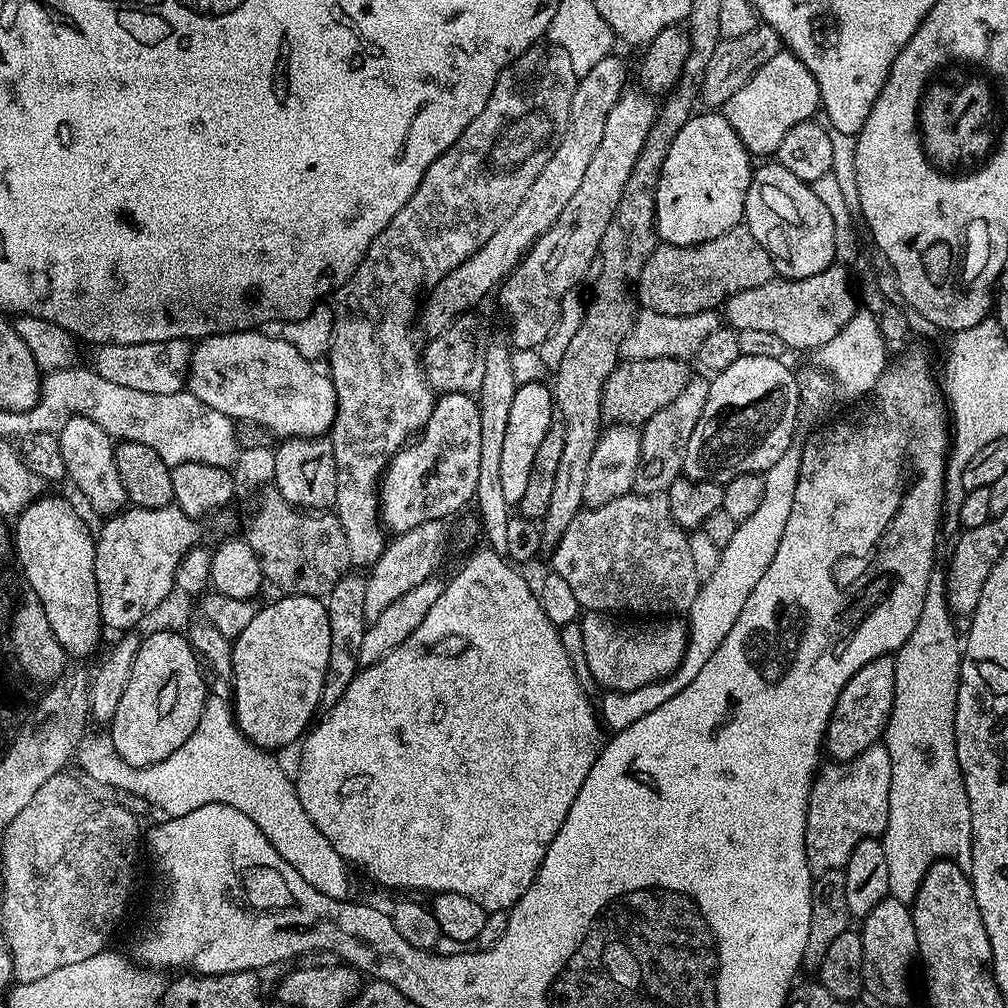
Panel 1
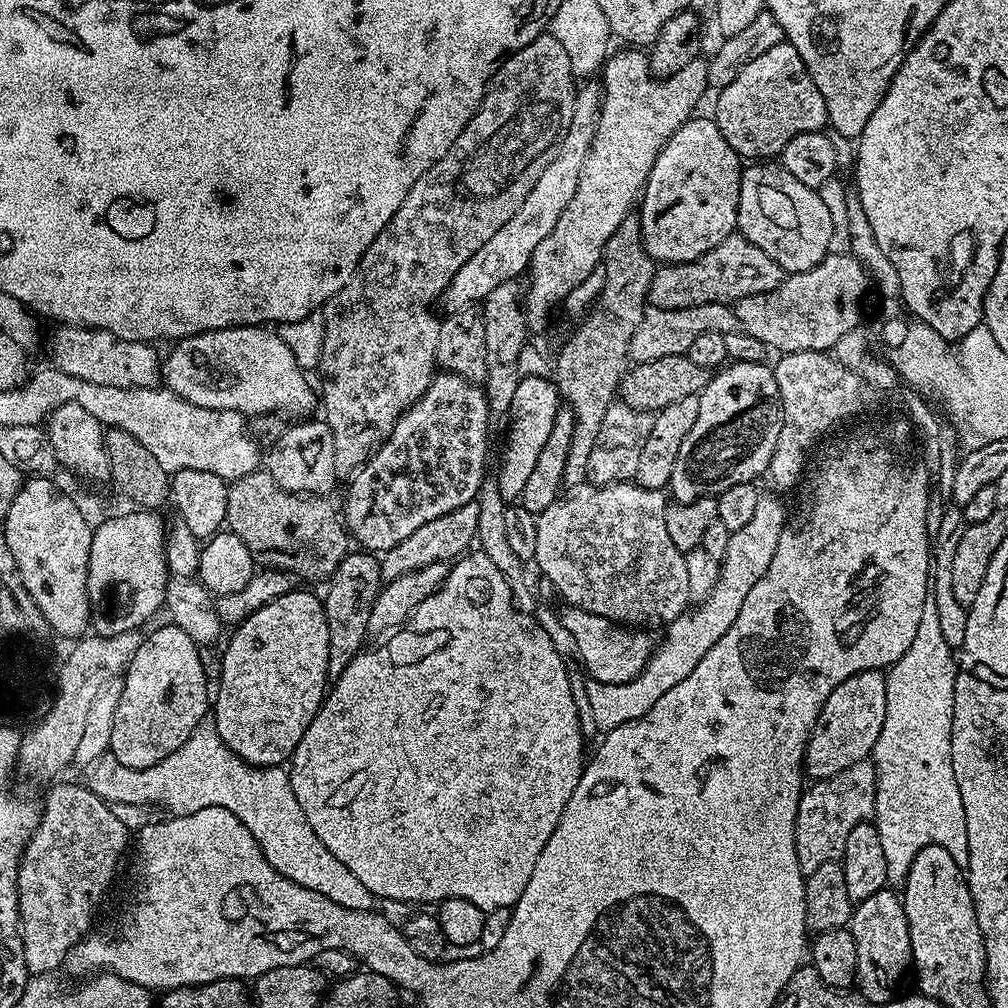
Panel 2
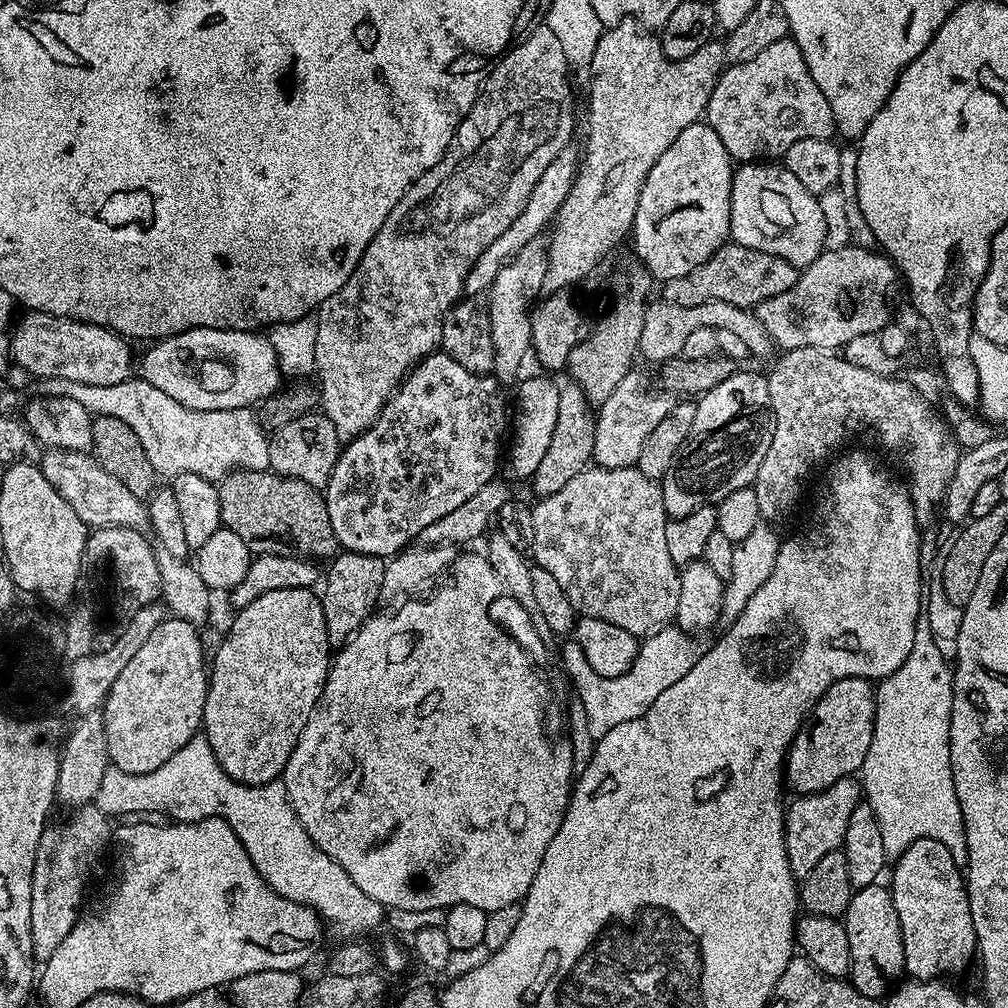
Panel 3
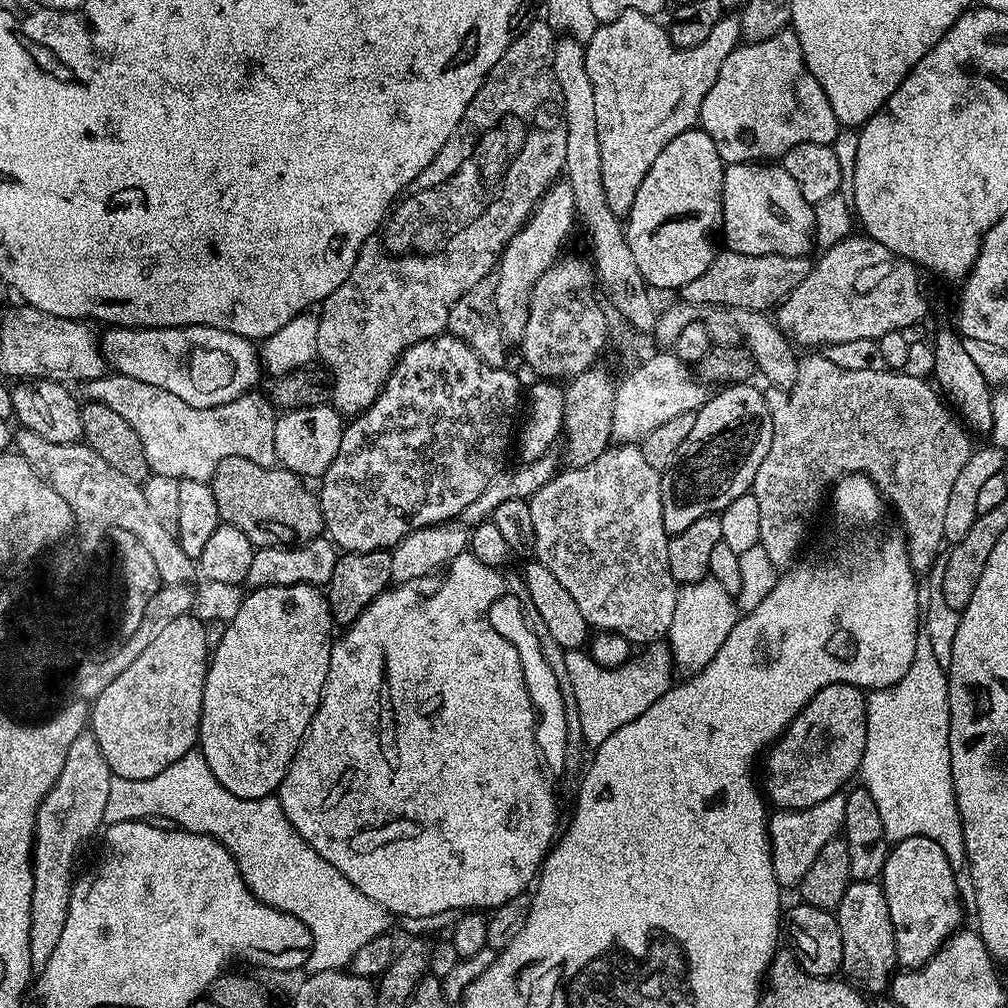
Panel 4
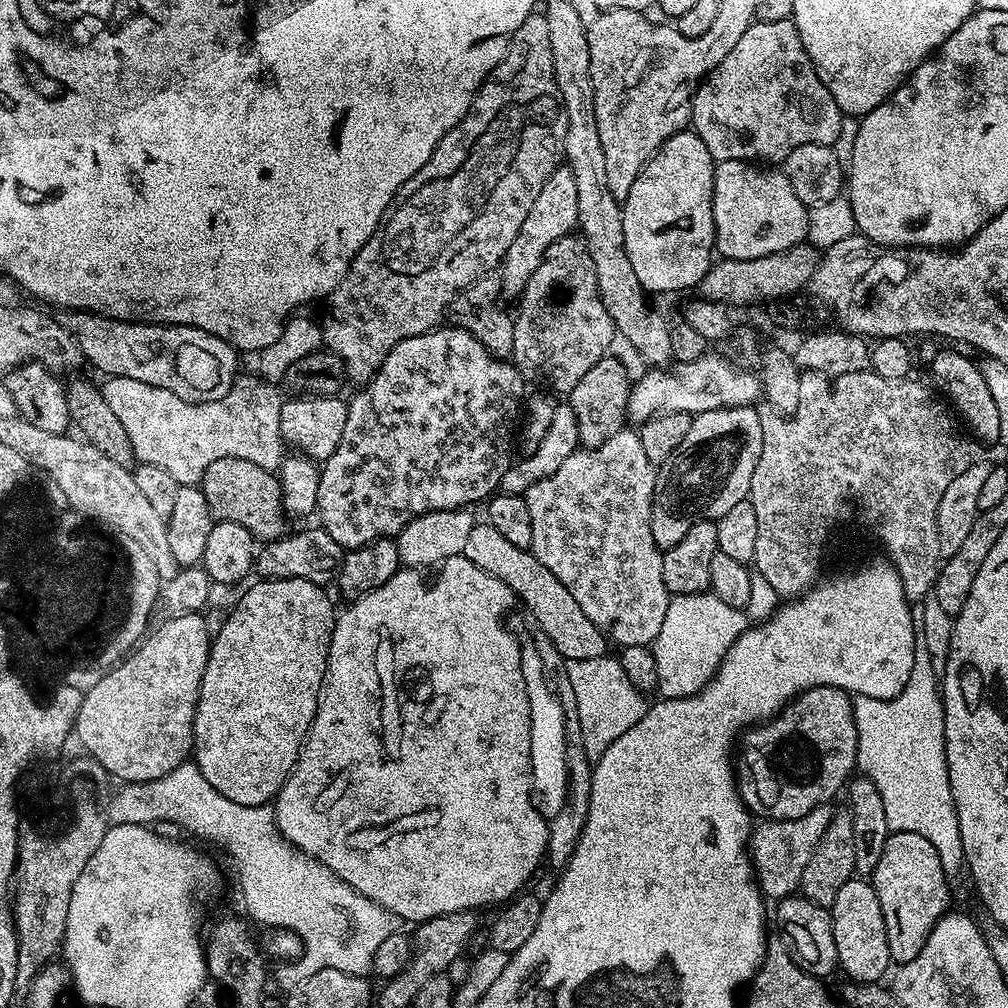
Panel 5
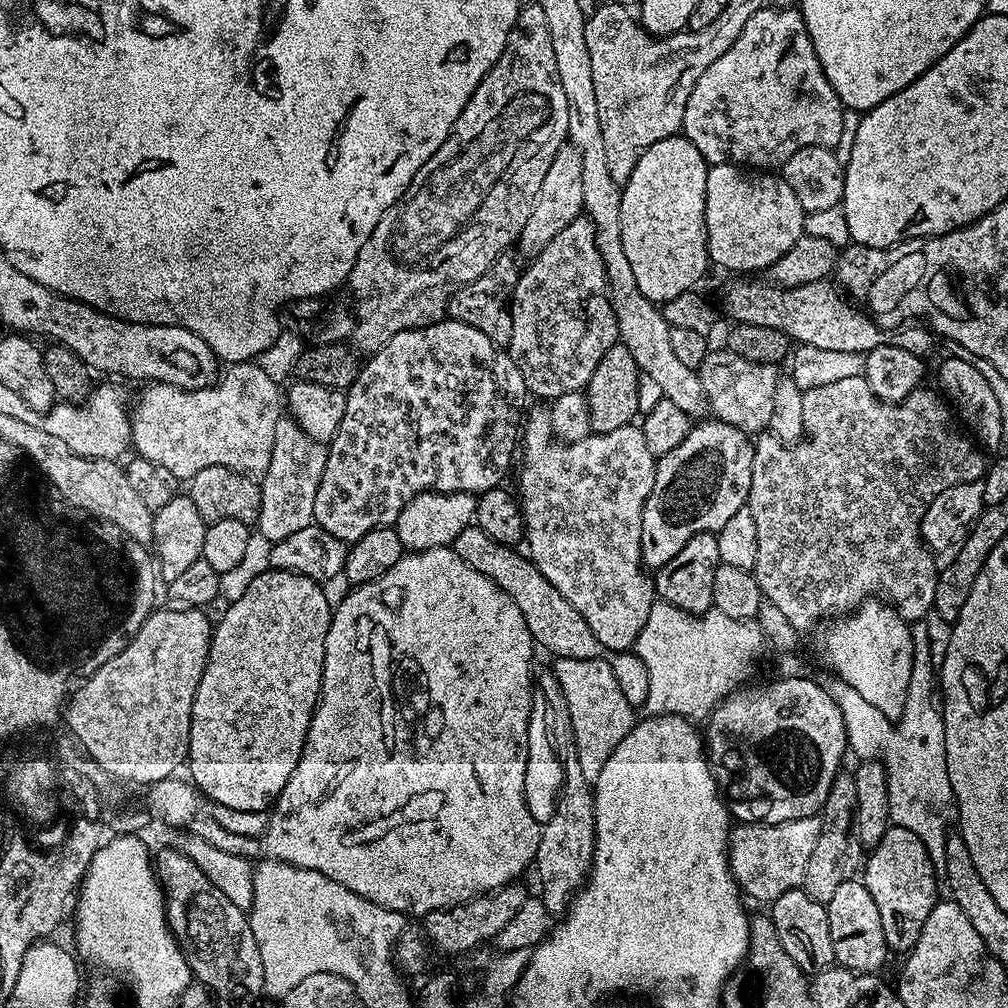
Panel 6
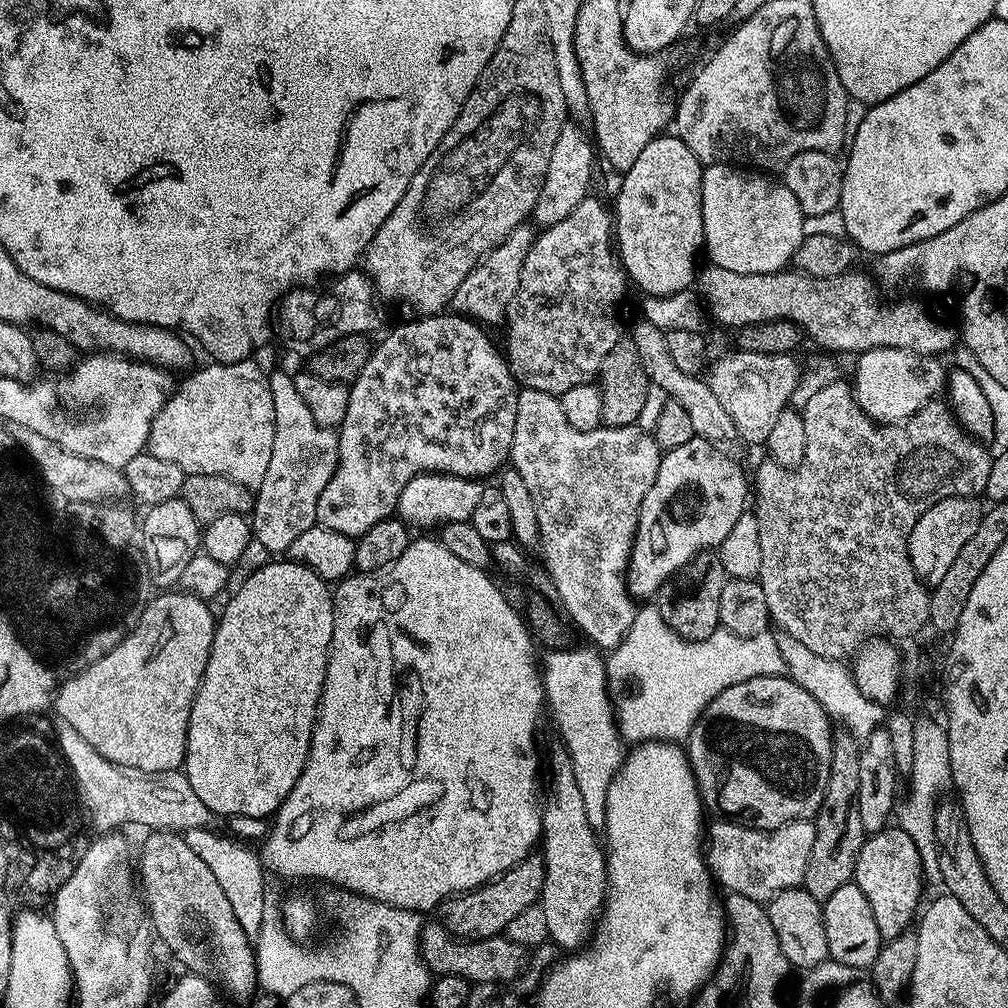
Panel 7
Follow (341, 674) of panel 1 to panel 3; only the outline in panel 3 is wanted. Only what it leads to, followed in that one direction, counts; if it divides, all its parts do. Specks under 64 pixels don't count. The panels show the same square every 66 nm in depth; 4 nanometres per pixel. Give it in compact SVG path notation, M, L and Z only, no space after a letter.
M344 550L328 566L328 572L326 568L322 576L324 592L319 593L319 598L322 618L326 618L329 645L339 650L367 622L368 617L377 611L376 604L381 603L380 591L382 590L385 561L378 556Z

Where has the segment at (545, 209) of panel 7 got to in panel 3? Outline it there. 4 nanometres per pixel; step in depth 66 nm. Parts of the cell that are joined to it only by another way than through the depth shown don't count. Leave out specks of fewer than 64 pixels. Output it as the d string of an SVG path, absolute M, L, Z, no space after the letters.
M539 239L531 240L495 275L494 282L486 291L490 336L494 345L492 374L501 385L507 386L512 382L514 384L518 380L517 374L523 355L531 349L532 303L543 291L547 265L548 253L545 243Z

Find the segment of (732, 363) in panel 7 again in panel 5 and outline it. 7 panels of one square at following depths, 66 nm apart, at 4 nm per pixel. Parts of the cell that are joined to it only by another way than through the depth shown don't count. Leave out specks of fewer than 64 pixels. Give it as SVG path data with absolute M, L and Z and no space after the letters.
M705 354L689 364L677 363L671 370L648 370L640 381L637 379L628 399L628 420L641 425L660 412L695 414L719 408L746 408L755 405L761 396L762 380L756 372L736 368L718 354Z

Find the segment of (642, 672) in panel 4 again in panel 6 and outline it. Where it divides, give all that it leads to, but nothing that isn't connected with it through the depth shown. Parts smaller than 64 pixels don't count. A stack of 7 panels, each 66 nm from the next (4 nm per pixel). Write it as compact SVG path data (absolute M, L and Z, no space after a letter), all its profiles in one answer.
M557 659L554 669L570 708L574 741L577 743L578 761L582 766L582 773L588 780L595 782L602 774L602 768L606 766L606 760L610 758L618 742L622 742L622 738L630 734L630 730L637 722L637 713L619 689L614 671L608 665L607 659L590 661Z

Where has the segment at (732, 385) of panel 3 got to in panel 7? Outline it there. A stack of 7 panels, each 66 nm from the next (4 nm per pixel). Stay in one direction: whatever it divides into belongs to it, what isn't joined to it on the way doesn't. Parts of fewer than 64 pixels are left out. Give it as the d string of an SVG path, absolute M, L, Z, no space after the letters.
M693 435L690 442L661 455L654 486L650 486L650 490L646 490L646 498L642 498L636 538L632 541L632 553L628 559L626 579L629 593L633 597L655 597L691 560L722 543L726 534L730 534L734 522L738 522L738 518L746 510L744 499L747 496L749 499L750 486L744 482L744 472L716 448L719 447L713 441Z

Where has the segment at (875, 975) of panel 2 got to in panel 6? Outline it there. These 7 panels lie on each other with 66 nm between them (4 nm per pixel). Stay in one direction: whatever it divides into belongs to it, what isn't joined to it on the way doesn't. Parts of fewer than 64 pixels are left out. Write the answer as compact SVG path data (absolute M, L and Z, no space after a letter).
M863 879L842 882L826 907L836 964L841 968L849 968L851 972L879 973L880 967L890 957L890 949L886 934L882 934L882 918L878 915L878 905L874 903L874 898L870 898L870 890L866 890Z

